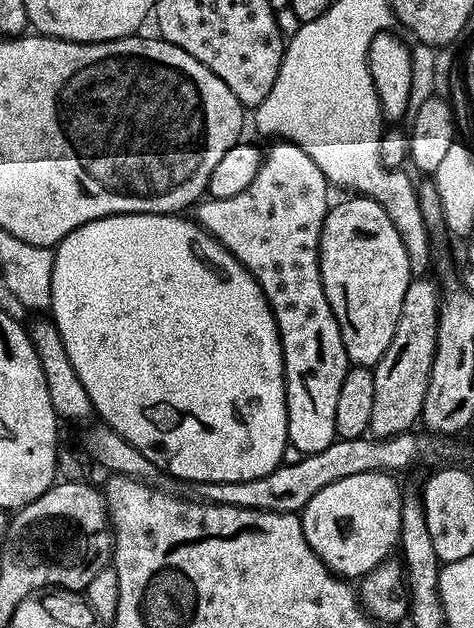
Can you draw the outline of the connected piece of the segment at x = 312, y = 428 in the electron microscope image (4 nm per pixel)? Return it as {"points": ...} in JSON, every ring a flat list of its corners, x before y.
{"points":[[277,140,269,149,263,150,258,175,254,175,254,183,250,183,246,191,234,195,234,199,201,200,194,209,198,224,244,264,272,309,284,356,288,443,305,455,326,451,326,447,337,440,334,411,338,407,342,379,346,379,350,368,346,347,342,343,342,331,338,327,338,319,334,319,334,311,330,311,320,274,320,236,330,208,328,188,328,177,322,175,318,163,314,163,302,147,292,141]]}

